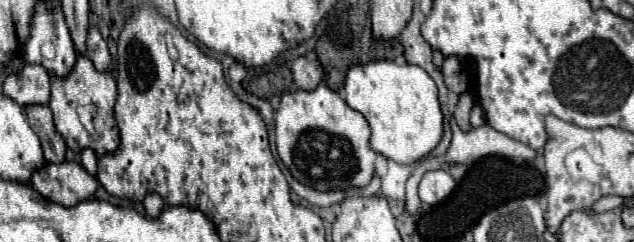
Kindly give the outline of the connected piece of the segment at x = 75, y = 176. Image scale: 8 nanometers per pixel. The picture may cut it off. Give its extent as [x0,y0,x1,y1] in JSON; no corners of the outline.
[30,161,98,207]

